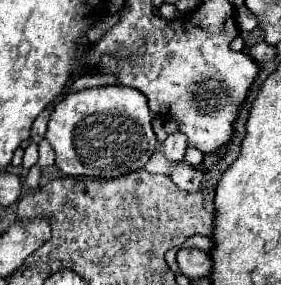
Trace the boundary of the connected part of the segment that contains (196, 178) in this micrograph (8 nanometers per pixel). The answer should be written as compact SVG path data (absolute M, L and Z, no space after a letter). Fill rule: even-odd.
M179 166L179 168L175 168L175 172L171 174L171 180L177 184L177 188L181 188L181 190L193 194L193 192L199 192L199 190L201 190L203 172L195 170L195 168Z

